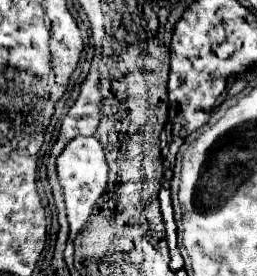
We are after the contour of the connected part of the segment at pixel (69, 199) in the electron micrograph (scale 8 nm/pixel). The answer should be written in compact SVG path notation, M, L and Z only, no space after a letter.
M78 135L76 139L72 139L66 145L64 153L56 161L56 167L58 167L58 181L62 185L64 199L66 199L66 211L68 211L68 221L70 221L68 247L72 249L74 237L78 235L78 231L88 221L96 201L108 189L108 171L110 169L108 169L108 163L106 163L106 155L104 155L102 143L96 137L82 137L82 135Z

